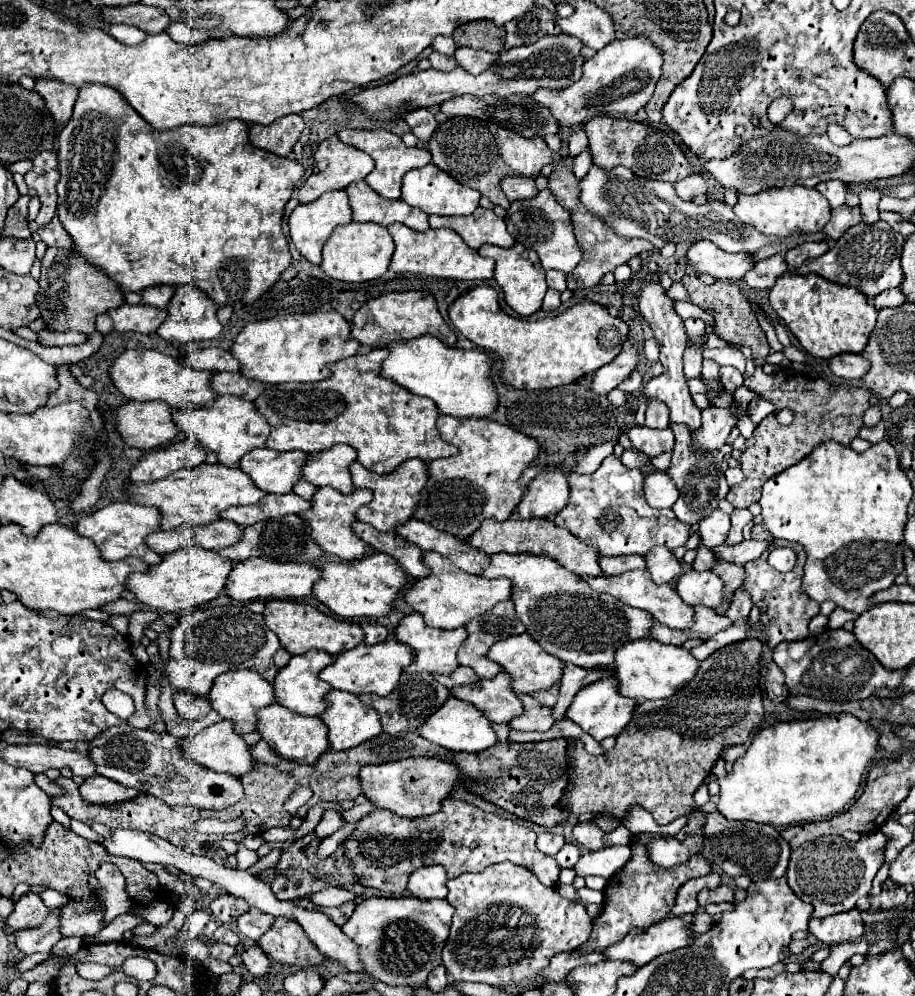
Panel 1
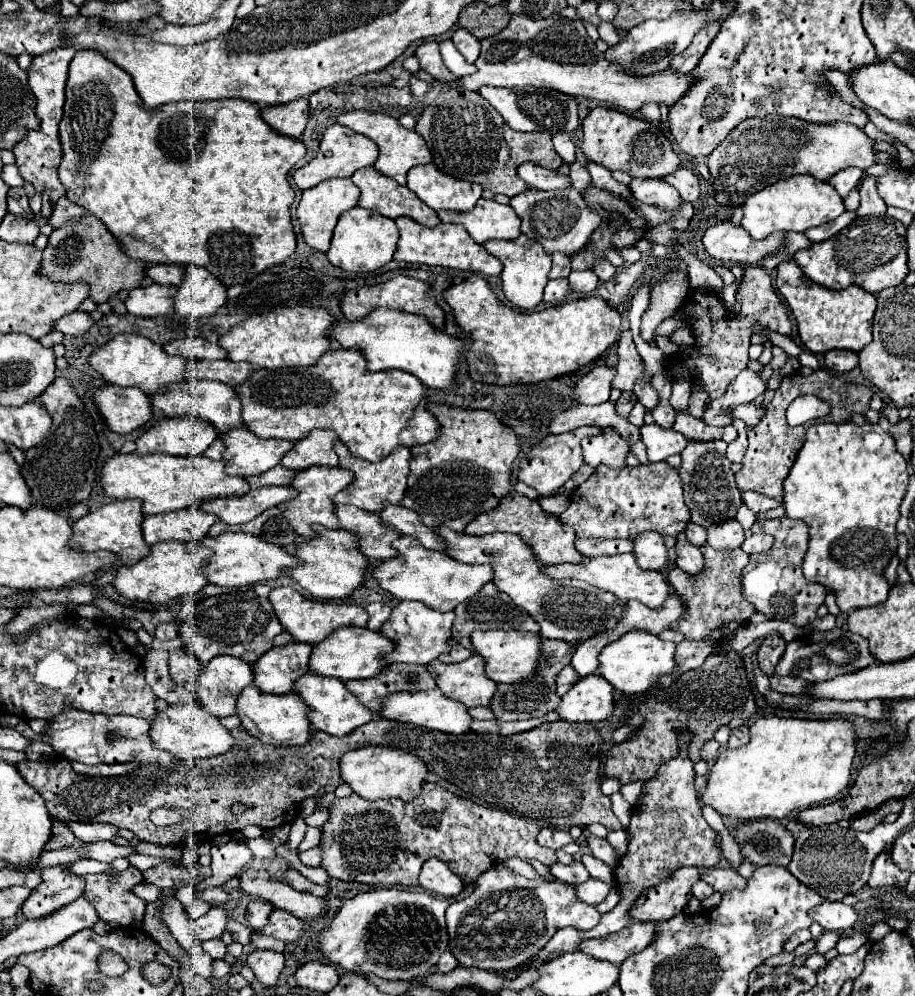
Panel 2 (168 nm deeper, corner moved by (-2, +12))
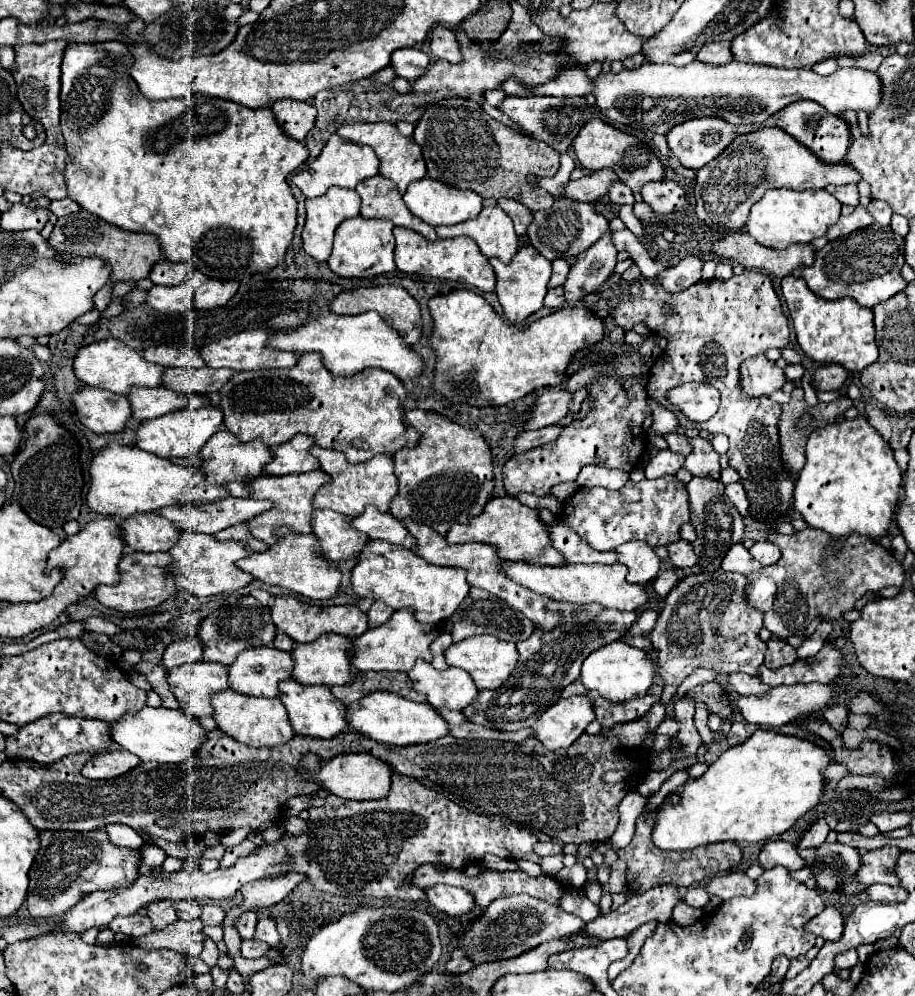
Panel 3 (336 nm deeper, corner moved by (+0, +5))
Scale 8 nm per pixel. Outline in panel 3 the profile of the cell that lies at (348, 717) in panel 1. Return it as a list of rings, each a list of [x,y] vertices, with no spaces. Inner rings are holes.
[[[293,679],[281,681],[279,683],[279,699],[287,707],[293,731],[299,735],[331,739],[349,729],[347,707],[343,703],[339,703],[339,699],[335,699],[335,695],[331,693],[331,689],[327,685],[301,685]]]

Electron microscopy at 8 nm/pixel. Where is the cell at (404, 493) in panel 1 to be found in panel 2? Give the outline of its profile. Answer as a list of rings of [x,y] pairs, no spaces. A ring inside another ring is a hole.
[[[335,442],[333,450],[339,456],[339,466],[351,470],[355,476],[353,482],[345,490],[341,490],[337,496],[333,496],[335,504],[339,504],[339,502],[353,504],[353,506],[373,512],[373,514],[381,512],[381,508],[385,504],[401,504],[405,488],[407,488],[407,476],[409,476],[409,448],[405,448],[405,446],[395,448],[387,458],[383,458],[379,462],[367,462],[367,460],[351,456],[349,450],[345,448],[345,444],[341,444],[341,442]]]

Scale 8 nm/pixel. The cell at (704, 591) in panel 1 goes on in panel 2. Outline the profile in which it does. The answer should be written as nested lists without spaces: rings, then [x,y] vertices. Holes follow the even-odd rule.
[[[681,532],[677,536],[677,544],[675,544],[675,550],[677,550],[677,566],[689,574],[697,574],[701,572],[703,568],[703,554],[697,546],[689,544],[689,540],[685,538],[685,534]]]

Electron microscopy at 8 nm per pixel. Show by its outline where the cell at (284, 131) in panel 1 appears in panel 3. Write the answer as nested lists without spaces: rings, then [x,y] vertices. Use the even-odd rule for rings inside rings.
[[[279,99],[273,103],[273,113],[279,127],[285,135],[293,137],[295,141],[303,141],[305,135],[313,129],[315,123],[315,107],[307,101],[293,101],[293,99]]]

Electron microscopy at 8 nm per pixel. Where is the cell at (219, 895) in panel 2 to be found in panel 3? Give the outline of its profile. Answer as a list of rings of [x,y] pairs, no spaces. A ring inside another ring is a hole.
[[[193,899],[191,901],[175,901],[175,909],[177,909],[179,919],[183,919],[183,921],[191,921],[201,915],[201,905]]]

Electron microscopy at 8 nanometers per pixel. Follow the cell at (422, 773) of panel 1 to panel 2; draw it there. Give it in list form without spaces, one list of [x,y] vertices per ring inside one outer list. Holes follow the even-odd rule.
[[[365,746],[341,756],[341,780],[351,786],[351,790],[365,800],[413,800],[417,792],[421,792],[421,784],[425,780],[427,768],[417,760],[417,756],[409,756],[403,750],[395,748],[377,748]]]

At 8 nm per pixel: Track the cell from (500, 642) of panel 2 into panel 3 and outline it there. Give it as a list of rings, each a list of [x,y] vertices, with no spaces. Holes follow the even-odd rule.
[[[493,635],[469,637],[469,639],[463,639],[461,643],[453,643],[445,651],[445,661],[451,667],[465,669],[473,677],[477,689],[495,689],[495,687],[501,687],[511,677],[511,671],[515,669],[517,659],[519,659],[519,653],[517,653],[515,643],[507,643],[507,641],[501,641],[501,639],[495,639]]]

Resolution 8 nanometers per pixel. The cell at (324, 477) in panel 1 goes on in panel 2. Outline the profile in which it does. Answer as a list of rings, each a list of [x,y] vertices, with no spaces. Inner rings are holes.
[[[311,430],[303,440],[297,440],[293,448],[281,458],[281,466],[289,470],[305,470],[313,464],[339,466],[333,444],[337,434],[333,430]]]

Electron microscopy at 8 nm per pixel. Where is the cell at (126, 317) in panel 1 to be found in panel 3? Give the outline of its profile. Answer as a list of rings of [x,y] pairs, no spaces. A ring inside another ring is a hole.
[[[181,283],[175,287],[159,287],[155,285],[153,289],[147,291],[145,305],[153,311],[159,313],[185,313],[193,305],[193,293],[191,289]]]

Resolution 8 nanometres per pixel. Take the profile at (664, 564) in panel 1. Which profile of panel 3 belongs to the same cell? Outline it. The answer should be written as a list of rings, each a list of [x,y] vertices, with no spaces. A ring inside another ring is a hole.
[[[629,541],[619,545],[615,553],[617,553],[617,561],[629,567],[629,573],[627,573],[629,583],[647,585],[655,581],[661,559],[655,555],[653,547],[649,547],[643,541]]]

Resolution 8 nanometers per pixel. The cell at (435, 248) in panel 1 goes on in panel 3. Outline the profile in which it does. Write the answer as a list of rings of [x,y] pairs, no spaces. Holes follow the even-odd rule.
[[[395,227],[393,235],[397,239],[395,265],[399,271],[437,277],[437,279],[453,279],[453,281],[461,281],[471,287],[477,287],[479,291],[495,289],[497,279],[495,279],[493,267],[489,265],[487,257],[479,253],[479,247],[475,245],[475,241],[471,241],[471,237],[451,237],[451,239],[429,241],[423,235],[405,227]]]

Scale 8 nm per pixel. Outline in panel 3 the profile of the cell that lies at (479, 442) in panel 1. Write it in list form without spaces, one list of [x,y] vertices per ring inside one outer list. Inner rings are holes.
[[[421,409],[407,411],[405,419],[421,431],[421,441],[417,447],[401,449],[393,455],[399,493],[391,503],[391,515],[399,521],[413,519],[435,529],[439,535],[447,535],[451,525],[481,515],[493,497],[495,457],[477,429],[463,427],[439,413]]]

